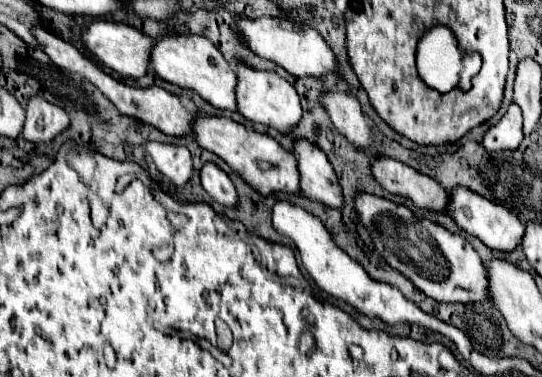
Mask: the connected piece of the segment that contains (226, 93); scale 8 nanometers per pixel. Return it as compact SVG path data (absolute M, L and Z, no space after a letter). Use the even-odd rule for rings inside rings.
M160 36L150 50L150 70L162 80L180 88L194 90L200 98L220 110L236 110L234 98L234 70L224 60L220 50L204 36Z

